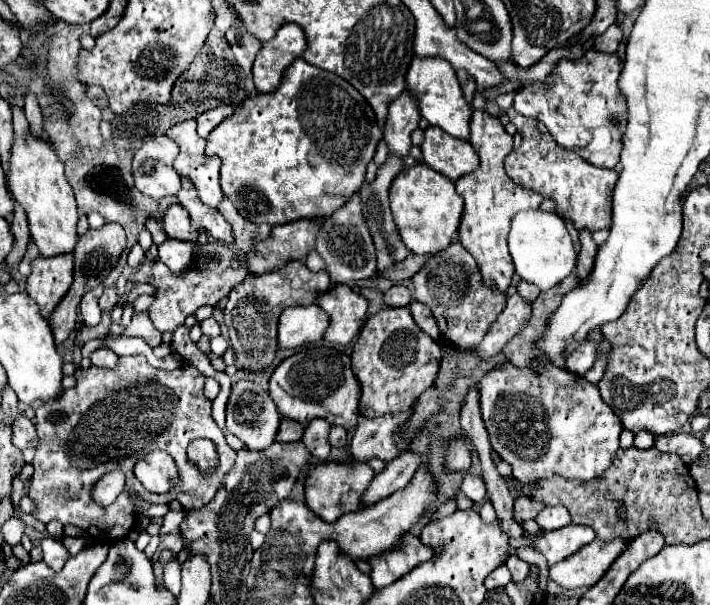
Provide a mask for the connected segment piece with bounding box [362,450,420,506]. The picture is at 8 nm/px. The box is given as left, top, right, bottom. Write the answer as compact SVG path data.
M412 450L396 456L392 462L386 464L384 472L374 476L372 484L368 486L368 490L362 496L362 506L372 506L378 500L406 488L414 476L414 472L418 470L418 464L420 464L420 458Z

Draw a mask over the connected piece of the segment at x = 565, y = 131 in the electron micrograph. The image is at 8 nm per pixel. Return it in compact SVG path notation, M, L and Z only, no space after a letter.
M590 48L578 60L568 60L568 58L558 60L544 82L536 80L536 82L522 84L522 88L514 94L514 108L524 116L532 116L544 122L560 146L576 152L586 162L600 168L616 168L618 156L622 150L622 132L626 130L626 120L624 120L626 100L622 100L622 94L618 92L620 72L622 72L622 62L616 54L606 54L606 52L598 52Z

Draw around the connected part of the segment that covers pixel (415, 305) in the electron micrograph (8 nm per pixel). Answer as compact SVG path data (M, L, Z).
M412 302L412 304L410 304L410 312L412 312L416 324L418 324L430 338L440 340L440 330L438 330L438 324L436 324L436 320L434 320L430 308L426 308L426 306L420 304L420 302Z

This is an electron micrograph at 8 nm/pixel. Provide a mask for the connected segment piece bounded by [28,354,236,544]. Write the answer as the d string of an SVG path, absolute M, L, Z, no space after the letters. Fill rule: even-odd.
M138 354L138 356L120 356L116 368L112 370L90 366L88 370L80 368L74 376L76 376L76 386L72 390L66 390L58 400L46 402L44 406L36 410L36 430L40 436L40 446L32 462L34 476L32 476L30 492L28 492L28 496L36 504L34 518L38 518L44 524L48 524L50 520L60 520L62 524L74 524L80 530L88 532L90 538L112 544L114 540L126 538L128 532L138 522L138 516L134 512L134 498L144 500L144 502L156 502L156 504L168 504L170 500L180 498L184 508L202 508L216 496L226 472L230 472L236 460L236 452L228 446L224 432L216 426L212 418L212 400L204 396L204 378L206 378L204 374L200 374L190 364L184 364L176 370L158 370L148 364L146 356ZM54 414L60 414L56 422L50 420L50 416ZM196 438L210 438L218 446L220 464L216 472L208 476L208 480L204 480L186 460L186 446ZM150 450L164 450L172 456L176 454L174 458L180 458L180 484L176 492L152 494L152 492L146 492L142 484L136 480L134 464L142 456L146 456L146 452ZM112 470L122 470L128 482L126 482L124 492L116 498L116 502L112 502L110 506L100 506L92 500L90 490L104 474Z

